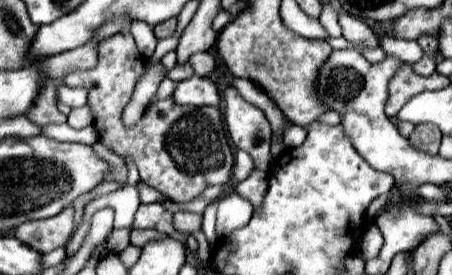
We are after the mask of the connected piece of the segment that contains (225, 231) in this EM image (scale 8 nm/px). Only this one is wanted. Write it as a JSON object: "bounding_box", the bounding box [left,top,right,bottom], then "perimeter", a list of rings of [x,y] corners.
{"bounding_box":[217,193,253,237],"perimeter":[[[229,193],[223,199],[219,199],[219,209],[217,209],[217,235],[227,237],[231,231],[243,227],[253,215],[253,207],[249,201],[241,199],[237,193]]]}

